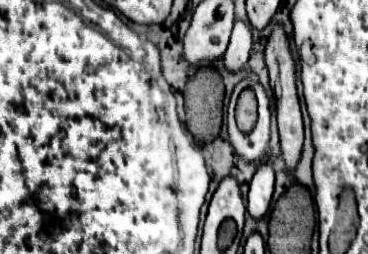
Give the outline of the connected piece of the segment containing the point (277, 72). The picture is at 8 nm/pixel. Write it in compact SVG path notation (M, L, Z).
M274 24L268 44L266 44L266 66L270 70L270 86L274 90L276 98L276 112L278 112L278 128L280 128L280 146L282 146L282 160L286 162L288 172L294 170L296 162L300 160L302 152L302 142L304 142L304 128L302 128L302 114L300 114L300 102L298 102L298 92L296 92L296 68L294 68L294 58L290 54L290 44L288 44L288 34L280 24Z

